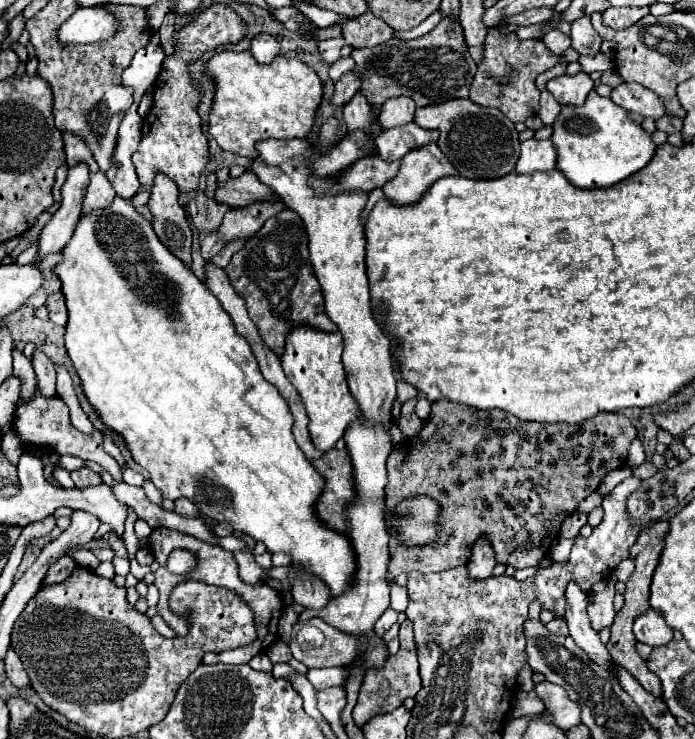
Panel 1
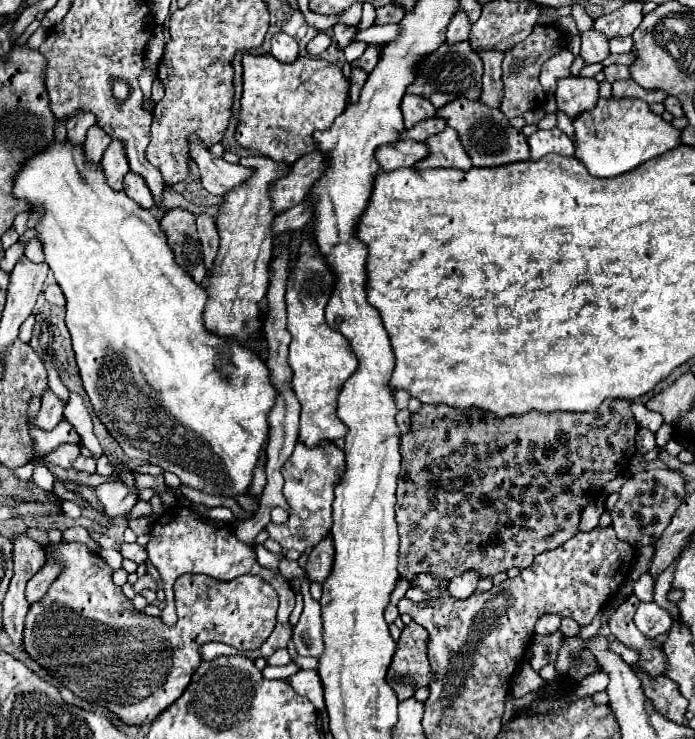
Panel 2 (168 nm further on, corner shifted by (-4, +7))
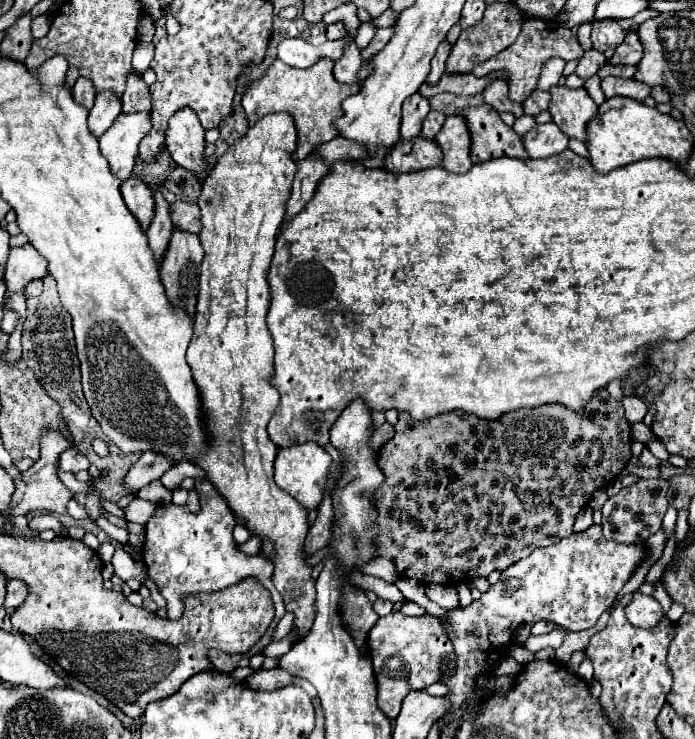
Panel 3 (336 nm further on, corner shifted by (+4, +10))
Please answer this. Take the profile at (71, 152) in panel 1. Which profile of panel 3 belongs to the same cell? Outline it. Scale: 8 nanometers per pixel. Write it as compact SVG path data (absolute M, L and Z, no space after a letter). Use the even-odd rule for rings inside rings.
M79 77L77 83L75 83L75 87L73 87L73 91L71 91L71 95L73 95L75 103L83 105L85 109L91 109L97 93L95 93L95 87L91 85L91 81L87 81L85 77Z

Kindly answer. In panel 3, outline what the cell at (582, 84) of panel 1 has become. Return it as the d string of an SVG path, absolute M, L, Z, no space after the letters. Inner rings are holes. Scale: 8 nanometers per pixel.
M555 85L549 89L551 103L549 113L553 123L569 137L585 141L585 125L597 115L597 105L589 93L581 89L569 89L567 85Z

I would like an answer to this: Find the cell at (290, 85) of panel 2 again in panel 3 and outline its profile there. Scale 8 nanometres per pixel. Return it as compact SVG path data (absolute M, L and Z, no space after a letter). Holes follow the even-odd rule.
M323 57L315 65L307 69L295 69L279 59L271 63L271 67L263 73L263 77L249 81L245 93L243 93L243 109L249 119L249 127L263 115L275 113L275 111L285 111L293 117L295 127L297 127L297 151L293 153L293 159L305 159L315 145L331 141L337 137L335 129L331 129L331 121L339 117L341 113L341 101L347 99L349 95L355 95L359 91L359 85L341 85L333 77L333 61Z

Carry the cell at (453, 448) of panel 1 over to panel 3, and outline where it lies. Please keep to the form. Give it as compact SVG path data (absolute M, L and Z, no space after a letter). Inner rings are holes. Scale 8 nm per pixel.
M607 389L597 391L591 397L591 401L585 405L585 409L581 409L581 411L573 411L565 405L539 405L535 409L511 411L511 413L495 419L495 421L479 419L479 417L463 413L463 411L451 411L451 413L443 413L443 415L437 415L437 417L431 417L431 419L415 421L413 417L409 417L407 411L401 411L399 421L395 425L395 437L379 449L379 467L383 469L383 473L387 477L383 487L377 491L379 529L381 529L379 537L377 537L379 555L391 559L401 577L417 579L423 585L429 585L429 583L455 585L455 583L459 583L459 579L463 581L463 579L475 579L475 577L489 577L497 569L505 571L509 565L513 565L519 559L533 553L533 549L553 545L553 543L561 541L563 537L569 537L573 533L575 515L591 501L593 489L607 487L625 469L629 457L631 457L631 425L625 419L623 405L619 401L611 399ZM483 455L511 455L515 461L501 465L499 461L491 463L491 459L501 459L501 457L485 457L487 461L485 461L485 467L483 467Z

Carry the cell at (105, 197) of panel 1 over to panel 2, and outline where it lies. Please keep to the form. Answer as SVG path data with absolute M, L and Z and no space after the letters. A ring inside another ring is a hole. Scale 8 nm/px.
M111 142L103 154L101 164L107 176L107 184L111 184L113 190L123 190L123 178L129 172L127 158L123 156L123 144Z

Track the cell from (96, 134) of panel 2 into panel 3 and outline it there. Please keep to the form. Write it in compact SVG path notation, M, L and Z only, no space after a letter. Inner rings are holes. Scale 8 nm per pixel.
M97 93L95 105L87 117L87 125L91 133L95 137L101 137L111 127L111 123L119 117L119 113L121 113L121 101L115 101L111 93Z

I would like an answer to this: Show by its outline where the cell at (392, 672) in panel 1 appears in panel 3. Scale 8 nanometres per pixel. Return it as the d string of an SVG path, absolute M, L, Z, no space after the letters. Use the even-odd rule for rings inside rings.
M389 613L387 617L379 617L379 621L369 631L371 639L371 655L373 655L373 669L377 679L377 703L379 709L395 719L401 701L409 691L425 689L439 679L439 665L443 655L451 657L451 643L449 637L439 625L439 619L433 615L423 617L407 617L397 613Z

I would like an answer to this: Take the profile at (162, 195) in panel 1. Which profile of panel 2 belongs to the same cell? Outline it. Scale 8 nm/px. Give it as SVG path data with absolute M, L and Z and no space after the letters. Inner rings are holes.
M173 208L163 216L161 230L167 236L167 244L171 246L177 264L197 284L203 284L207 276L207 268L205 268L201 244L197 238L195 216L183 208Z

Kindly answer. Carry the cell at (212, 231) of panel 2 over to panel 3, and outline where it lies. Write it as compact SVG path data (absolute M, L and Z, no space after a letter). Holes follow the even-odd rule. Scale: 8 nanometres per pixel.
M173 203L171 205L171 215L173 215L173 225L183 229L183 231L191 231L191 233L199 233L201 231L201 209L197 207L197 203Z

